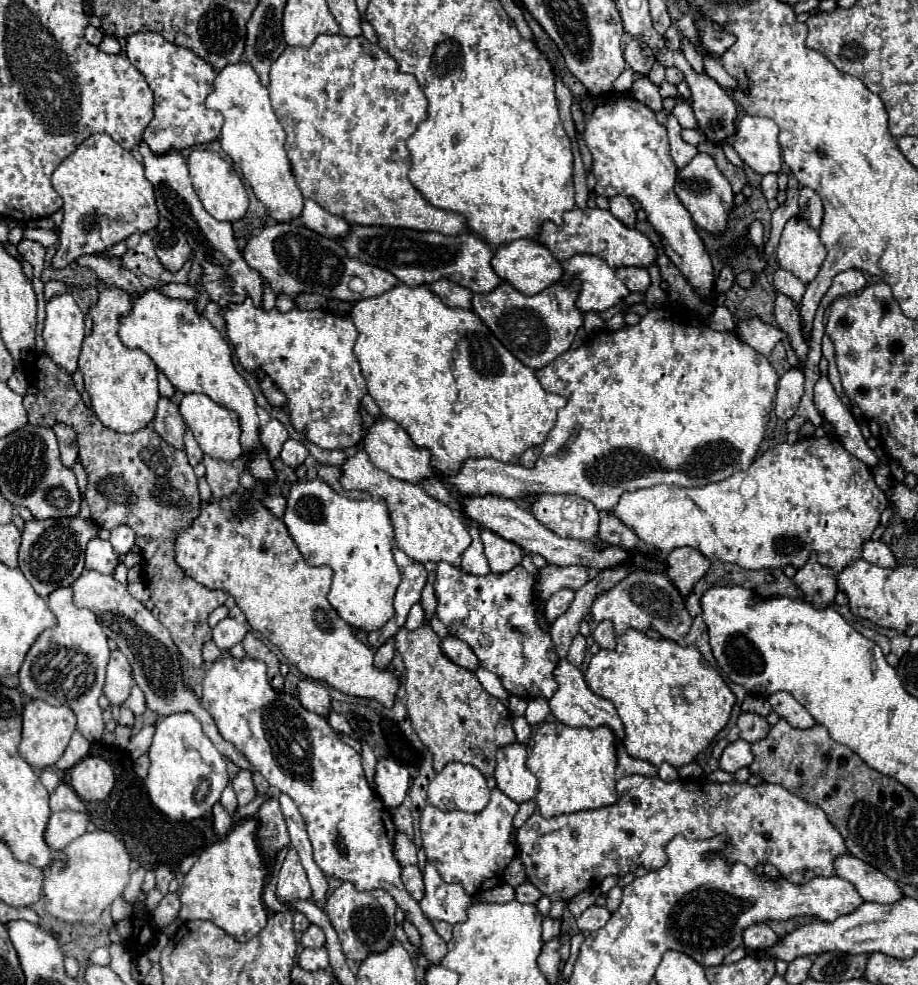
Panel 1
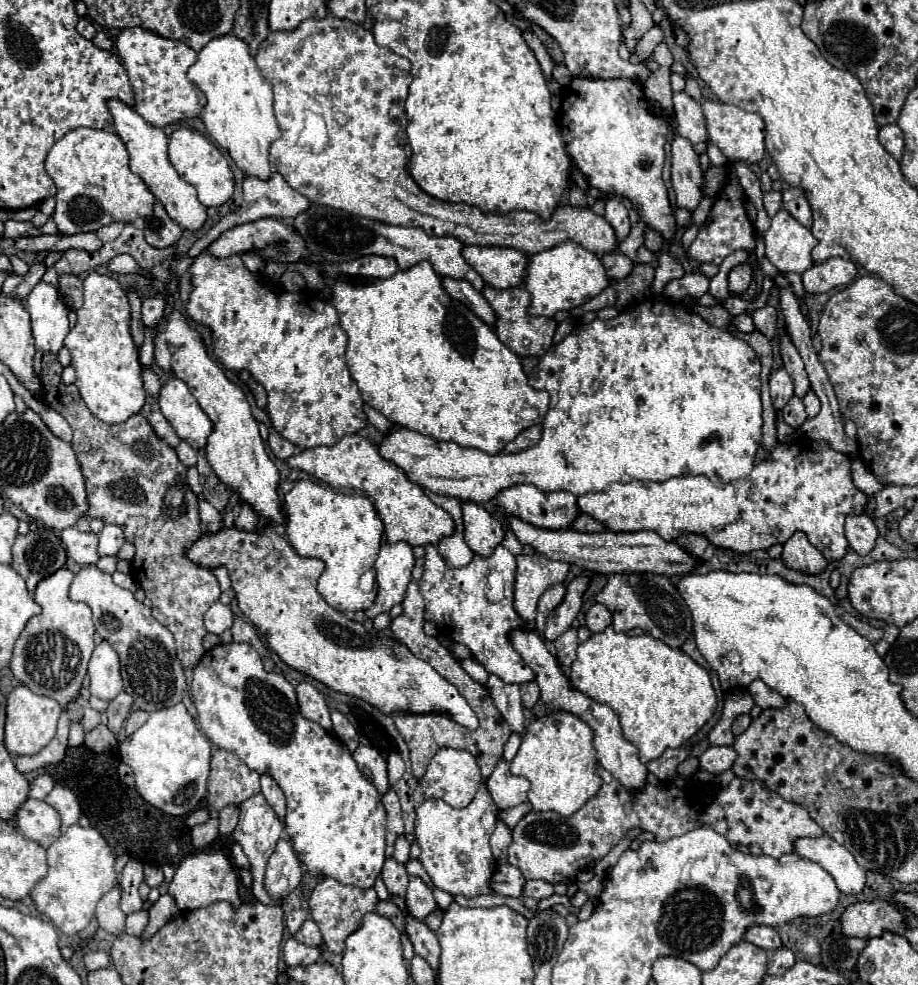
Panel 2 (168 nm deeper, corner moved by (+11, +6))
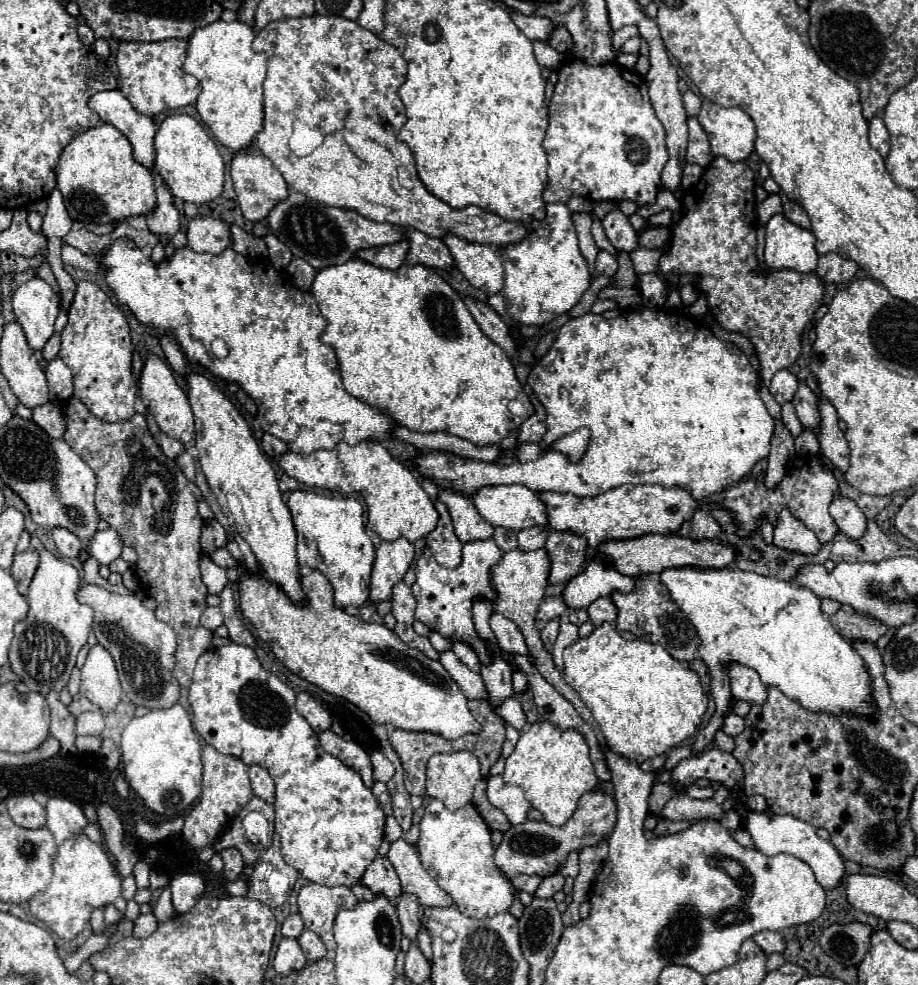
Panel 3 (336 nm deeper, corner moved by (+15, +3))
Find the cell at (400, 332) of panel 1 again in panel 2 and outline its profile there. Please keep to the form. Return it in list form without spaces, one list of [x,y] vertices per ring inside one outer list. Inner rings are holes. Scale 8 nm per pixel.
[[[422,261],[410,269],[398,271],[396,275],[388,277],[388,279],[374,279],[374,281],[362,281],[362,279],[350,279],[350,277],[340,277],[336,279],[334,287],[332,287],[332,305],[340,315],[340,327],[346,331],[348,335],[348,347],[346,347],[346,365],[348,371],[352,375],[352,379],[356,381],[362,399],[366,405],[378,409],[382,415],[386,415],[392,423],[398,423],[406,429],[418,431],[422,435],[430,435],[438,441],[454,441],[462,447],[474,447],[480,449],[484,453],[500,453],[506,443],[510,443],[518,433],[522,433],[524,429],[528,429],[530,425],[536,425],[542,422],[546,411],[548,411],[548,403],[550,403],[550,395],[546,391],[536,391],[532,387],[528,387],[528,377],[525,374],[521,359],[518,355],[514,355],[494,333],[494,329],[490,325],[486,325],[482,319],[478,319],[464,303],[452,299],[446,289],[442,287],[442,277],[436,275],[436,271],[432,269],[432,265],[428,261]]]

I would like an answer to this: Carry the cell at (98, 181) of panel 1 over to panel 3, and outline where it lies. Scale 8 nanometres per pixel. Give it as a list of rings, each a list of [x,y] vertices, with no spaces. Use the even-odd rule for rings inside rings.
[[[100,124],[96,128],[90,128],[82,134],[78,134],[60,154],[58,164],[52,168],[56,174],[56,188],[64,196],[66,210],[72,220],[84,222],[84,224],[110,224],[120,222],[132,216],[148,214],[156,206],[156,194],[154,194],[154,176],[148,168],[138,164],[132,158],[132,146],[126,140],[122,132],[118,132],[112,124]]]

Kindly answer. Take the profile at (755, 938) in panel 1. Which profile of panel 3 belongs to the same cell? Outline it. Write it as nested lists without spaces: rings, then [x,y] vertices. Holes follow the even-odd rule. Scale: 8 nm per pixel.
[[[758,932],[752,936],[752,940],[766,952],[766,954],[772,954],[772,952],[784,952],[786,948],[786,942],[782,938],[780,932]]]

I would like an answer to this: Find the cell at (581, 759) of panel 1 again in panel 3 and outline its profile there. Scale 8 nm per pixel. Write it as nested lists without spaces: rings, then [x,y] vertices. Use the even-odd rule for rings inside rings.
[[[536,722],[520,740],[514,752],[506,758],[506,770],[502,774],[506,784],[516,784],[524,788],[530,806],[544,814],[544,820],[552,826],[566,824],[578,804],[578,798],[596,788],[594,766],[588,756],[586,740],[576,730],[560,730],[552,722]]]

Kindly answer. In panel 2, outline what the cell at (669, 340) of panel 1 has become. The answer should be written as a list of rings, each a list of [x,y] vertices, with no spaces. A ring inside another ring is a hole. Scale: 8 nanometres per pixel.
[[[664,299],[646,301],[644,307],[628,309],[628,311],[624,311],[618,317],[608,319],[608,321],[594,319],[592,323],[582,325],[580,329],[570,333],[564,341],[560,341],[558,345],[554,345],[546,351],[546,355],[540,359],[540,363],[528,375],[528,385],[532,385],[534,389],[544,389],[550,395],[550,409],[544,417],[544,431],[542,431],[540,443],[526,449],[526,451],[520,451],[520,453],[514,453],[514,455],[504,455],[504,453],[488,455],[480,449],[464,449],[456,443],[436,441],[436,439],[420,435],[416,431],[410,431],[410,429],[404,429],[404,427],[394,427],[386,435],[386,439],[382,441],[380,453],[382,453],[384,459],[394,461],[398,467],[402,467],[410,481],[418,483],[420,487],[424,487],[432,493],[456,497],[460,501],[488,503],[502,489],[518,485],[518,483],[530,483],[530,485],[538,487],[540,491],[570,491],[572,495],[598,493],[598,491],[604,491],[604,487],[608,487],[610,483],[616,483],[616,481],[628,481],[628,479],[668,481],[672,477],[680,477],[682,473],[686,473],[686,475],[706,475],[712,481],[728,483],[728,481],[736,481],[740,477],[746,477],[752,471],[754,457],[756,457],[756,451],[758,451],[758,445],[760,445],[760,439],[762,439],[760,361],[758,361],[758,355],[754,353],[754,349],[746,341],[730,335],[728,331],[722,331],[718,327],[708,325],[700,315],[690,313],[690,311],[682,309],[680,305],[672,305]]]

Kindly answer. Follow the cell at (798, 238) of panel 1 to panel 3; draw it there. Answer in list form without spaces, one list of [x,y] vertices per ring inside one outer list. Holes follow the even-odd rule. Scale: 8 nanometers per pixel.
[[[776,214],[766,224],[764,260],[770,270],[814,272],[818,254],[814,250],[816,238],[810,230],[792,224],[782,214]]]

